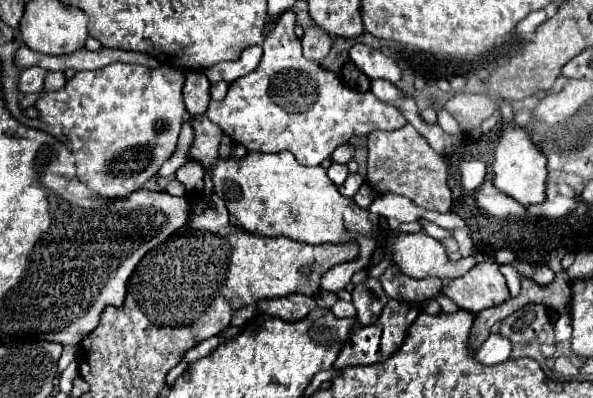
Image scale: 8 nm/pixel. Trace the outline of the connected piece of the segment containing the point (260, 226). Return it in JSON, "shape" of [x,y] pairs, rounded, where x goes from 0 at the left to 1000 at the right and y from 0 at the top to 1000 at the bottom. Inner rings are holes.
{"shape":[[[347,289],[324,299],[327,359],[320,394],[334,399],[344,425],[358,415],[361,480],[381,505],[388,540],[395,540],[408,575],[445,595],[489,595],[496,606],[540,616],[540,611],[594,611],[604,585],[631,595],[631,560],[621,530],[597,515],[594,500],[573,490],[570,470],[553,450],[550,425],[506,415],[489,379],[449,389],[418,384],[408,405],[368,399],[368,359],[374,329]]]}

